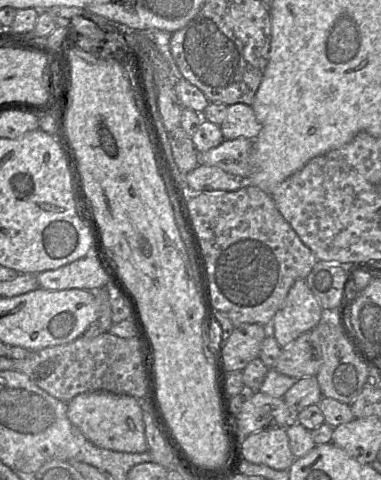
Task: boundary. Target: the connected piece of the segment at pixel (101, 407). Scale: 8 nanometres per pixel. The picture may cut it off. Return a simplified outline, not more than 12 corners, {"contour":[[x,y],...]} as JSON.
{"contour":[[76,395],[67,417],[94,445],[148,450],[140,400]]}

